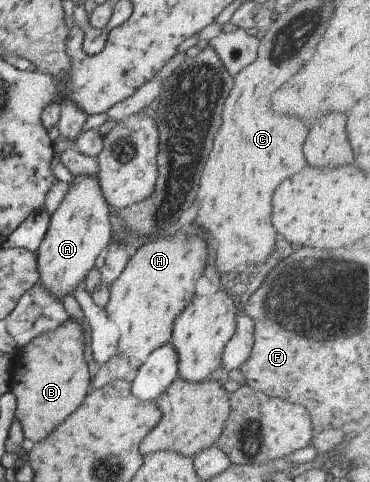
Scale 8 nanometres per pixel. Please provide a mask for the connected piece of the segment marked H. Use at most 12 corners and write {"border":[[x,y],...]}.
{"border":[[199,236],[151,237],[108,286],[111,380],[169,342],[207,260]]}

